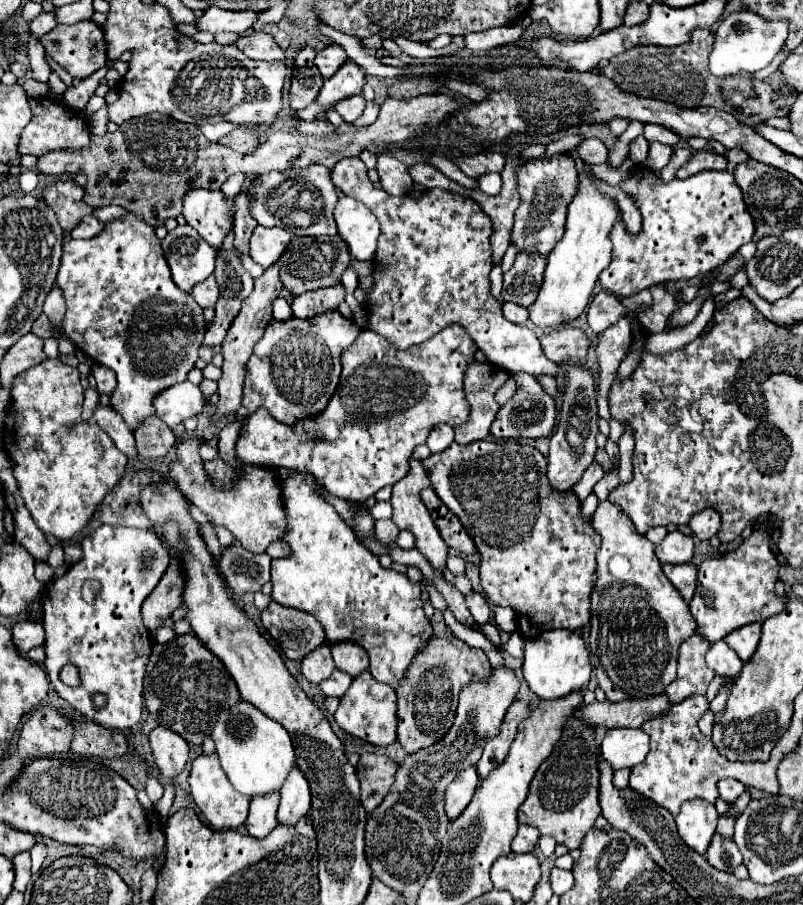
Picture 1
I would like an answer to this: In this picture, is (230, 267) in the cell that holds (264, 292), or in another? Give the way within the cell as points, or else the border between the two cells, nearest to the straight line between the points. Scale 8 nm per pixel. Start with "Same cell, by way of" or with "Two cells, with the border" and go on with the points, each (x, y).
Two cells, with the border (221, 346), (223, 339), (229, 332), (233, 319), (241, 310), (243, 301), (253, 292), (254, 280)

